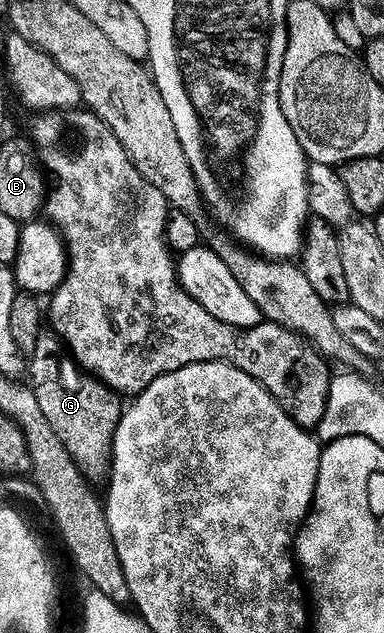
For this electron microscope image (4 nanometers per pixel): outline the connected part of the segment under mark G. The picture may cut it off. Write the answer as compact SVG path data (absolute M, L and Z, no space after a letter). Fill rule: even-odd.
M50 329L40 331L37 345L33 345L33 353L25 363L25 382L33 397L37 397L37 405L41 405L45 421L53 425L53 433L61 437L61 445L65 445L74 466L82 472L88 484L106 484L121 414L120 408L115 408L116 392L84 373L71 358L62 339Z

